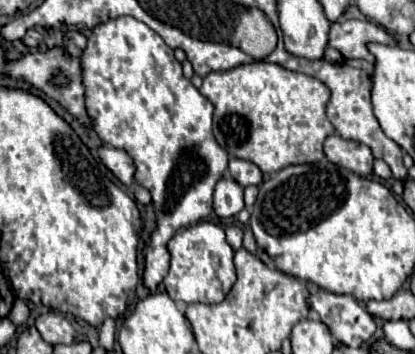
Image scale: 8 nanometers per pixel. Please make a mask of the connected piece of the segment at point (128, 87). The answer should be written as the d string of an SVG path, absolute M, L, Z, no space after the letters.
M122 16L98 24L88 38L88 46L80 60L84 68L86 110L94 120L96 134L102 138L104 144L122 148L130 154L136 166L134 180L152 194L158 226L152 234L150 246L146 248L142 282L150 292L154 292L168 274L168 238L172 238L178 228L194 226L212 212L214 186L228 168L228 154L224 148L218 146L212 134L214 106L192 86L190 80L182 76L182 66L174 58L172 48L166 46L154 30L150 30L144 22L136 18Z

